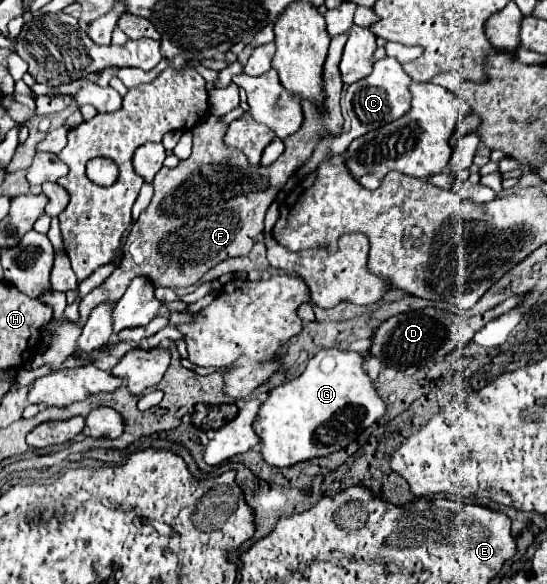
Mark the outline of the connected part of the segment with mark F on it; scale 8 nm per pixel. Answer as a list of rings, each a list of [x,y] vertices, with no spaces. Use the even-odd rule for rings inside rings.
[[[347,33],[331,37],[323,71],[327,111],[317,115],[317,109],[303,103],[303,125],[297,133],[285,139],[285,153],[275,163],[251,165],[239,149],[227,147],[223,137],[229,123],[225,123],[221,117],[209,113],[191,129],[191,157],[179,163],[175,169],[163,167],[153,179],[153,199],[139,215],[127,237],[121,267],[117,267],[87,297],[83,297],[79,303],[79,321],[58,328],[45,354],[39,358],[38,354],[33,356],[24,366],[25,369],[35,370],[44,365],[48,365],[53,372],[61,369],[62,362],[76,350],[75,341],[81,335],[91,311],[101,303],[117,303],[135,277],[147,277],[155,287],[189,287],[217,263],[229,257],[247,255],[251,251],[255,239],[259,233],[263,233],[263,217],[267,207],[273,203],[291,173],[295,173],[295,169],[299,169],[311,157],[317,141],[321,141],[321,131],[329,131],[329,137],[337,137],[343,131],[343,117],[339,109],[339,95],[343,89],[339,61],[345,41]]]

